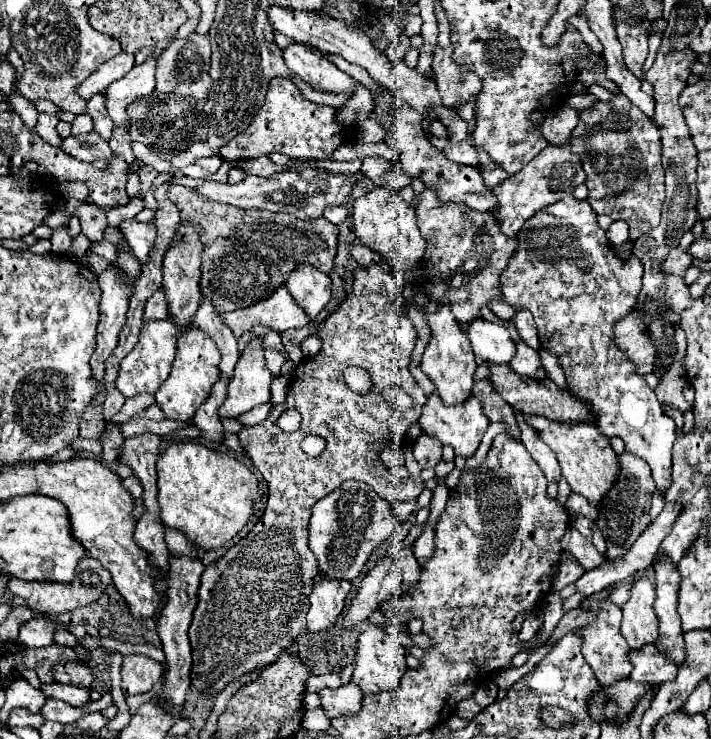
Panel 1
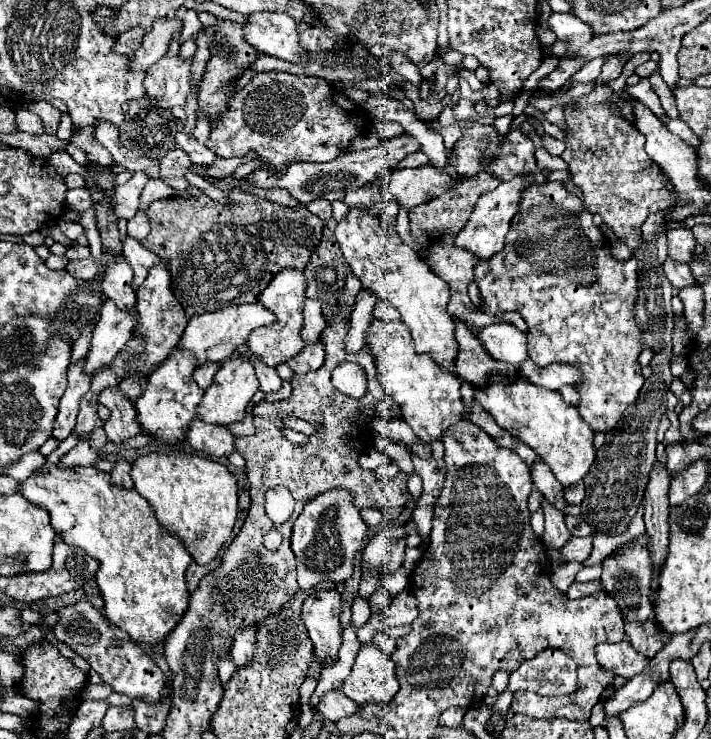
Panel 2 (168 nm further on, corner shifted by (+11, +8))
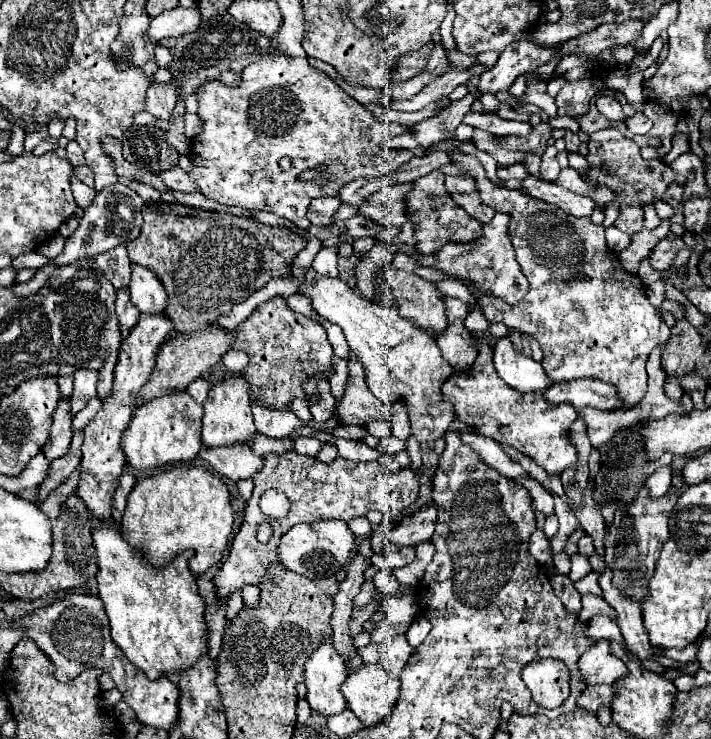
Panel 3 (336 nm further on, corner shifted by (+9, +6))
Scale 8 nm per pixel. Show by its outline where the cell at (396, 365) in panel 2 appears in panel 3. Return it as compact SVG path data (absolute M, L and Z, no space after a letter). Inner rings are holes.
M311 268L305 274L301 294L309 296L319 316L343 328L349 348L365 366L365 382L381 402L403 402L411 422L411 434L419 444L431 444L445 436L455 418L455 408L441 396L441 386L451 378L451 364L441 356L441 350L429 334L421 332L413 322L403 320L397 308L387 308L361 298L339 278L315 274Z

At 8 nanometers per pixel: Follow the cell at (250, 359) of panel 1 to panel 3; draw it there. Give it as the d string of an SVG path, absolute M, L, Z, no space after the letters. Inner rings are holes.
M231 374L211 388L209 398L203 404L205 414L203 414L201 438L203 438L205 446L223 446L223 444L233 444L233 442L247 442L247 438L257 432L257 428L253 424L253 416L251 416L249 388L251 386L247 384L247 380L243 380L243 374Z

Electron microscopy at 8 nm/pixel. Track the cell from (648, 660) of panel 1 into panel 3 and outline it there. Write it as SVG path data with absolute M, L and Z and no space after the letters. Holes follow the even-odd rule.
M607 638L599 640L579 658L579 668L589 684L611 684L627 674L627 664L611 656L611 642Z

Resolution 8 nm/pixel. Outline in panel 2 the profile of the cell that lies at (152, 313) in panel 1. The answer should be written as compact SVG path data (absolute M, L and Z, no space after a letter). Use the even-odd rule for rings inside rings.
M105 300L105 306L101 310L101 320L95 324L93 340L85 358L83 372L87 376L95 376L97 370L109 368L113 364L121 348L131 338L133 322L135 322L135 310L125 314L123 310L117 310L113 302Z

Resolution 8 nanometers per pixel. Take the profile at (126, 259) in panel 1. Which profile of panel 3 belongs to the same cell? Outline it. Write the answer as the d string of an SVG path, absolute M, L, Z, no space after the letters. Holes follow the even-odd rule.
M119 288L117 290L115 306L117 306L117 318L119 318L121 336L125 338L129 334L129 330L137 324L137 318L139 318L141 312L135 308L135 304L131 304L131 300L127 296L127 288Z

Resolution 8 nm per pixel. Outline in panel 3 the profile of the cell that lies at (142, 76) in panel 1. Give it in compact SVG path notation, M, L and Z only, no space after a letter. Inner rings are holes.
M173 8L173 10L165 10L159 16L155 16L151 20L151 26L147 30L147 36L151 40L151 44L161 44L163 38L177 38L177 36L185 36L197 30L201 20L201 14L197 8Z

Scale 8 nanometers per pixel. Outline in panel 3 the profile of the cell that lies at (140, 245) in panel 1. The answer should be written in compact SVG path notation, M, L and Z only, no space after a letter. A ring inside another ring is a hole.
M131 264L129 292L131 292L131 302L145 314L163 312L167 306L167 292L161 280L157 280L155 272L139 264Z

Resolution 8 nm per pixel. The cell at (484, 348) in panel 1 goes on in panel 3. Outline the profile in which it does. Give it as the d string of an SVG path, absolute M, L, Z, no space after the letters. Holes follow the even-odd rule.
M509 336L495 340L493 362L503 382L519 392L541 392L551 384L541 364L531 356L521 354Z

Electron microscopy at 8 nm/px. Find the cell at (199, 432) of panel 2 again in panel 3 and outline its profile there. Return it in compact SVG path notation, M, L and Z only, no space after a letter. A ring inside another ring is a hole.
M231 444L231 448L201 448L199 456L233 482L253 478L263 466L263 458L255 456L247 444Z

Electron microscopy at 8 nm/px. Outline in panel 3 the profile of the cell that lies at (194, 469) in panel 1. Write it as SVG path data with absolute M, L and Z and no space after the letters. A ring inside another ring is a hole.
M175 466L171 470L163 470L155 476L137 478L135 488L127 500L127 508L123 512L123 536L129 540L129 544L143 548L147 552L147 558L153 566L167 564L183 550L195 550L195 556L189 560L189 568L193 574L203 574L207 568L215 566L223 558L223 550L227 548L229 536L233 532L233 520L235 512L231 508L229 500L229 486L213 472L209 472L203 466Z

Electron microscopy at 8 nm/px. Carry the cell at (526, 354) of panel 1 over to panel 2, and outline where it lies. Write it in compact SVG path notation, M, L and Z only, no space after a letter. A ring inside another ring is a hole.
M527 360L523 368L519 368L519 374L529 382L533 382L535 386L543 386L547 390L559 390L561 386L577 386L585 380L583 374L573 366L551 364L547 368L539 368L533 366L531 360Z

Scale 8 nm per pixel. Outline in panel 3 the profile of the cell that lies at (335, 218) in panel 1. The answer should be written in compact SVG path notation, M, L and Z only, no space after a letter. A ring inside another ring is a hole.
M321 196L321 198L315 198L309 204L307 218L311 220L313 226L331 226L333 224L333 216L335 216L339 204L341 204L341 200L337 196Z

